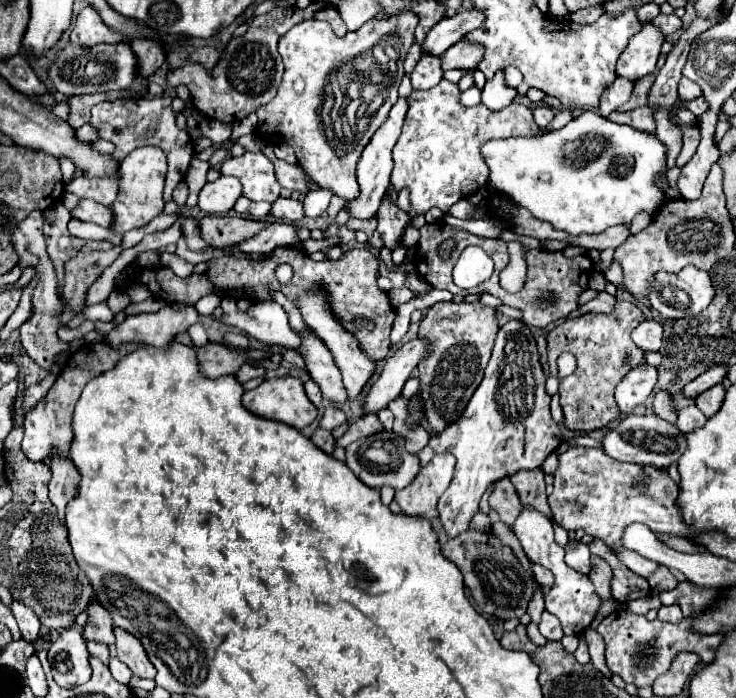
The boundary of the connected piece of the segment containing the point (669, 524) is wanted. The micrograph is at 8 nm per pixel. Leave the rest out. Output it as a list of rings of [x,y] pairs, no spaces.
[[[569,448],[567,452],[559,454],[559,466],[553,474],[553,492],[548,497],[553,518],[565,530],[583,528],[593,538],[601,538],[607,546],[619,546],[621,532],[631,522],[643,522],[655,532],[667,532],[677,536],[687,536],[687,526],[683,524],[675,498],[677,498],[677,484],[669,478],[667,470],[637,466],[627,462],[617,462],[609,458],[601,448]]]

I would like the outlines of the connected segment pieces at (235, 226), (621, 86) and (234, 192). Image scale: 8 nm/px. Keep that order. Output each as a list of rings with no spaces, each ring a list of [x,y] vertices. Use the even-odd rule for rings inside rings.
[[[205,216],[199,220],[199,232],[211,246],[235,246],[241,240],[255,236],[261,228],[267,228],[267,222],[245,220],[241,216]]]
[[[617,78],[605,92],[603,96],[599,98],[599,114],[601,116],[609,116],[613,110],[617,110],[621,104],[625,104],[629,100],[633,92],[633,82],[625,80],[625,78]]]
[[[219,176],[215,182],[207,182],[199,192],[199,208],[207,214],[229,212],[241,196],[241,184],[233,176]]]

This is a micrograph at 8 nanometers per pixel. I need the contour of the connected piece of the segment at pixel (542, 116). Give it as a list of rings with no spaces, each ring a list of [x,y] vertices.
[[[537,106],[533,110],[533,118],[535,118],[535,122],[537,122],[539,128],[545,128],[553,120],[553,116],[555,116],[555,112],[549,106]]]

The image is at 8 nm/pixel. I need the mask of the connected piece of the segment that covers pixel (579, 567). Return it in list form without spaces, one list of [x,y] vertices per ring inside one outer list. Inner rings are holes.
[[[569,540],[565,546],[565,562],[573,570],[581,574],[589,574],[591,562],[589,562],[589,546],[579,540]]]

